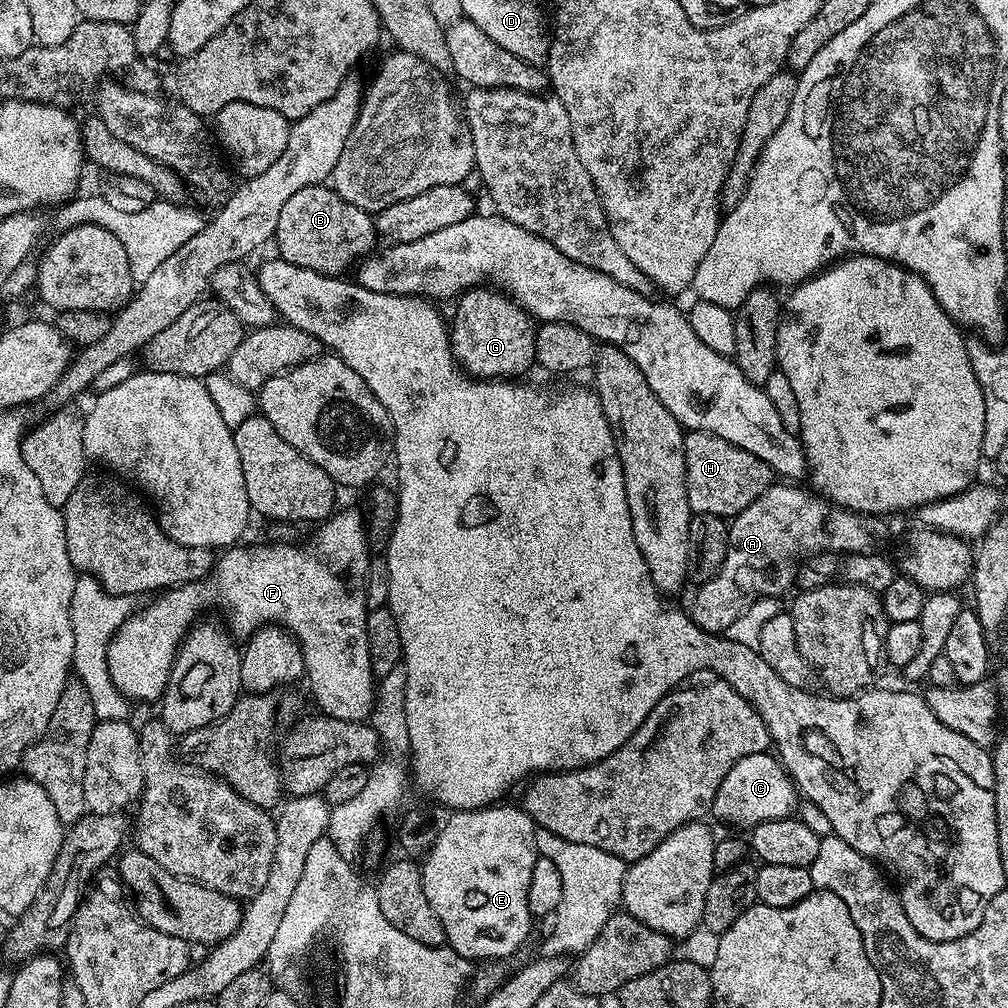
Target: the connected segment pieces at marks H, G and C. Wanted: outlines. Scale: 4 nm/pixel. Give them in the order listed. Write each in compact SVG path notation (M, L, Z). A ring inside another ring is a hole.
M685 431L686 498L693 514L731 518L750 506L774 483L772 467L762 458L718 438L712 432Z
M492 286L469 288L455 301L456 313L450 316L450 339L452 355L463 371L473 378L481 380L504 380L520 378L528 367L536 364L536 329L537 321L521 308L511 296Z
M768 752L750 754L739 760L718 786L711 815L720 820L729 820L732 824L761 824L767 820L792 816L798 804L796 796L798 797L798 792L793 781L775 755Z

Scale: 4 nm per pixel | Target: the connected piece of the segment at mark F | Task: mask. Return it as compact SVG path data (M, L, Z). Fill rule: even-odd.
M348 508L345 512L341 510L333 511L327 520L319 525L320 528L313 534L312 540L304 544L304 548L299 548L296 544L284 544L281 548L240 548L234 546L227 549L215 561L214 569L208 577L202 581L187 581L175 588L161 593L156 599L160 608L184 608L184 612L176 612L176 616L188 616L192 612L192 617L196 620L204 613L203 611L218 598L219 606L228 613L230 618L229 631L238 638L247 638L261 626L279 626L285 632L292 633L296 638L297 644L300 645L304 655L304 671L306 673L306 684L312 687L312 696L316 699L316 704L321 713L325 716L333 716L339 720L359 720L367 721L371 717L374 707L374 677L372 674L372 655L368 649L368 635L366 634L366 622L368 621L369 609L364 607L364 580L368 576L368 565L370 563L370 545L368 542L368 533L366 531L366 520L363 515L359 516L354 509Z

